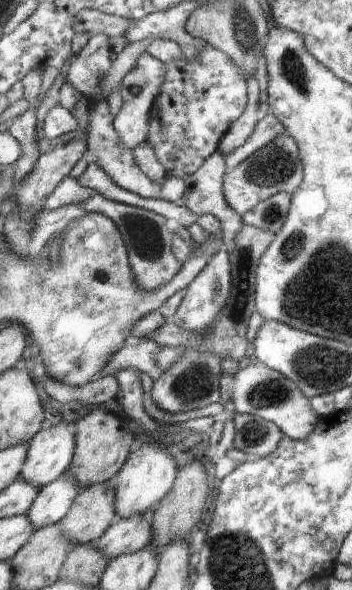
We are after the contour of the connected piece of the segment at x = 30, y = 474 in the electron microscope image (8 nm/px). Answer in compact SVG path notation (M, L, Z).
M47 424L29 444L29 459L21 478L42 490L69 471L76 451L77 436L70 432L68 424Z

